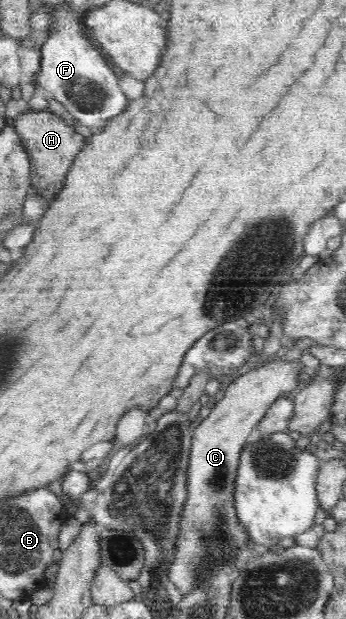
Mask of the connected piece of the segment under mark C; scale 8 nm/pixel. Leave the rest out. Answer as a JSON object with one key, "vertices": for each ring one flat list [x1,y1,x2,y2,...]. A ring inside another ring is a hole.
{"vertices":[[270,363,260,367,258,371,241,373,240,379,235,377,227,386,224,397,217,401,215,407,211,409,208,417,204,418,200,424,193,430,191,441,190,459,188,465,188,475,186,475,186,490,188,490,188,499,182,505,182,519,180,519,180,533,176,535,176,548,173,560,167,567,167,574,170,583,173,583,180,591,180,595,188,593,193,588,195,574,198,573,198,566,195,565,200,557,206,554,216,554,216,556,233,557,236,561,238,549,248,543,250,538,246,533,242,533,244,528,238,529,240,521,235,510,235,479,237,477,240,454,249,437,255,434,258,423,262,421,268,408,274,401,282,396,292,395,299,384,300,363]]}

